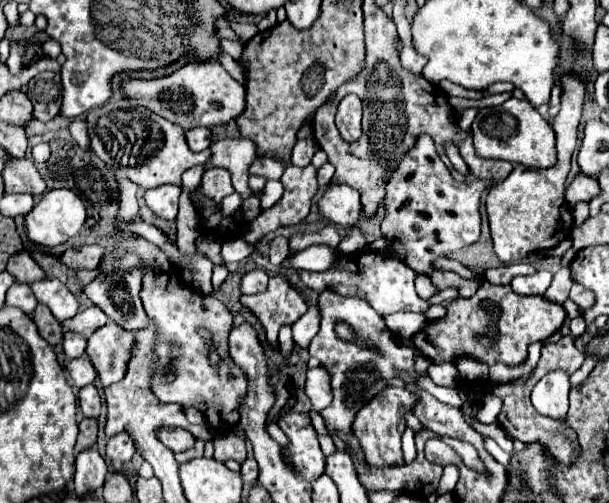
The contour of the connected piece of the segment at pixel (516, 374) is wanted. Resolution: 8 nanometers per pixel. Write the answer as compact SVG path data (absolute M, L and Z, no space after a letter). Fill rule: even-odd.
M534 342L529 345L529 355L521 365L505 365L505 363L495 363L489 367L489 379L495 383L505 383L505 381L515 381L531 373L539 361L541 355L542 342Z

